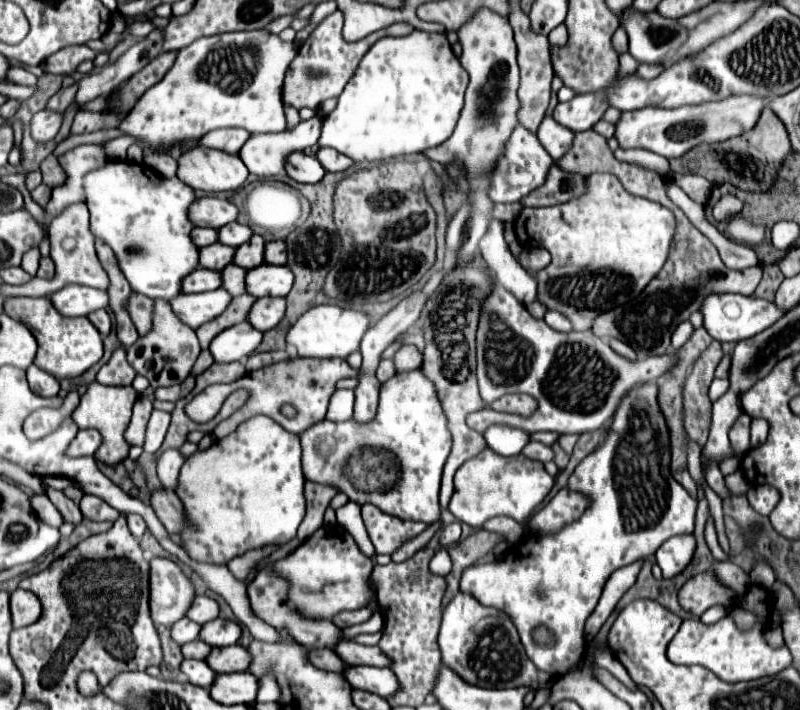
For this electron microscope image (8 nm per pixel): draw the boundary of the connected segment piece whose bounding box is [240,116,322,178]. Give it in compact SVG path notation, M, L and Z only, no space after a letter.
M322 116L300 122L292 132L278 134L254 134L240 150L240 158L258 178L272 178L284 174L286 156L294 150L314 146L320 138Z

